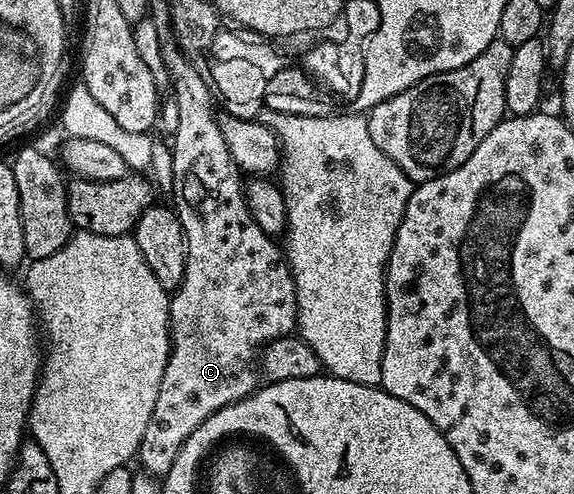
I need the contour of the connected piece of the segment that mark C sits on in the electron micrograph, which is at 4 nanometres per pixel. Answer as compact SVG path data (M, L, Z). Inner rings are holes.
M165 46L162 50L162 56L163 62L166 63L166 68L169 71L171 101L179 110L179 124L171 137L173 153L173 184L171 191L173 201L171 201L171 204L183 226L183 235L185 235L185 273L180 286L169 297L169 339L171 341L169 361L167 362L167 370L163 370L163 382L159 382L159 398L155 402L155 410L151 410L151 422L147 422L147 430L143 430L143 442L137 451L137 456L142 464L140 467L153 478L164 478L167 470L171 470L171 462L175 462L175 454L179 454L183 442L187 442L187 438L191 438L191 434L195 434L195 430L199 430L199 426L203 426L203 422L207 422L207 418L211 418L211 414L215 414L219 410L223 410L223 406L231 406L235 402L247 398L252 392L257 391L259 381L257 381L258 373L255 371L255 353L273 340L280 340L282 336L290 335L298 327L296 282L293 280L293 273L290 271L282 245L272 235L265 233L259 224L255 222L255 218L252 217L246 200L246 185L243 180L241 182L243 173L231 158L231 150L227 150L227 142L223 142L223 130L219 130L219 122L217 121L219 112L217 108L216 110L213 109L215 92L210 81L182 54L180 48Z

